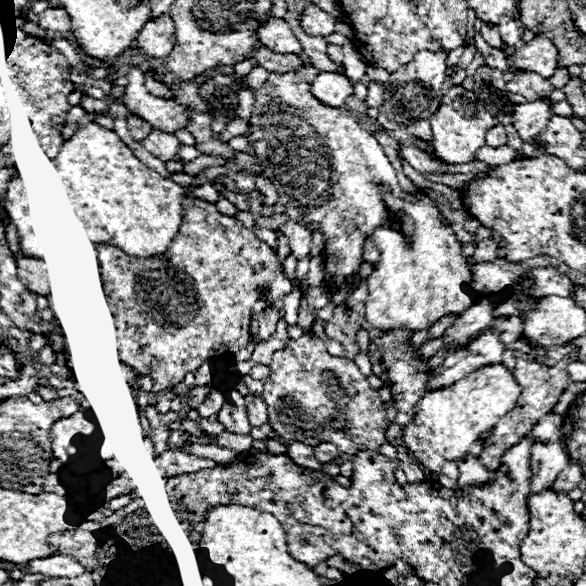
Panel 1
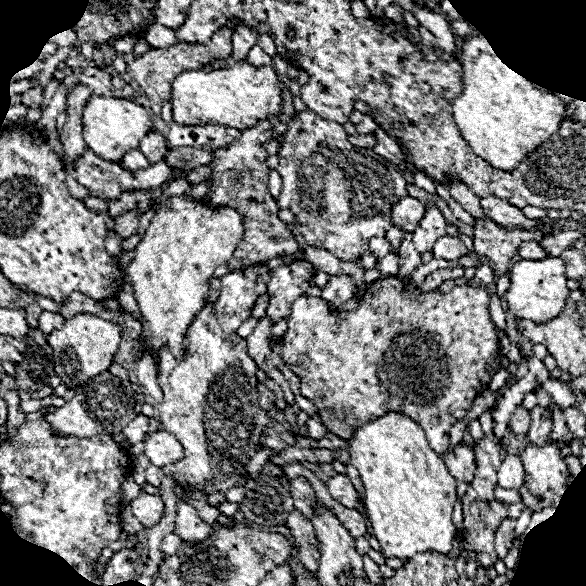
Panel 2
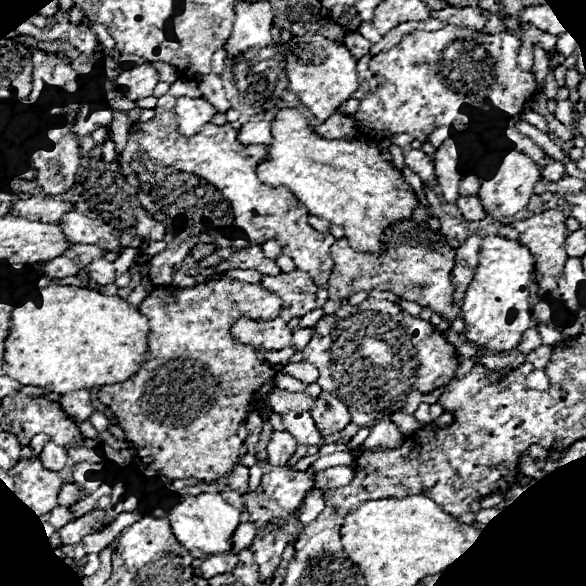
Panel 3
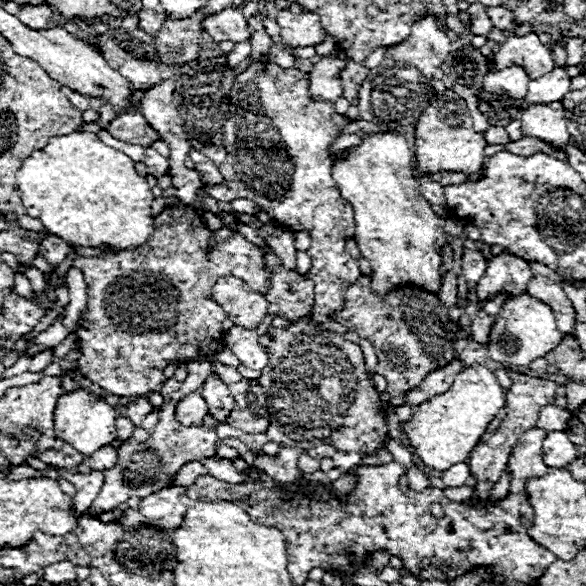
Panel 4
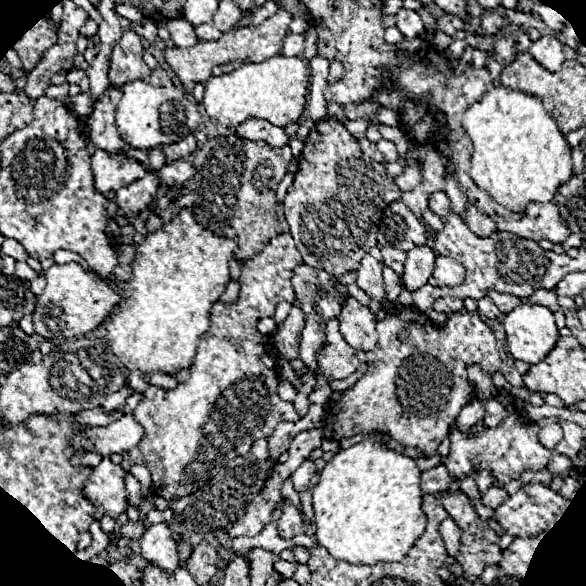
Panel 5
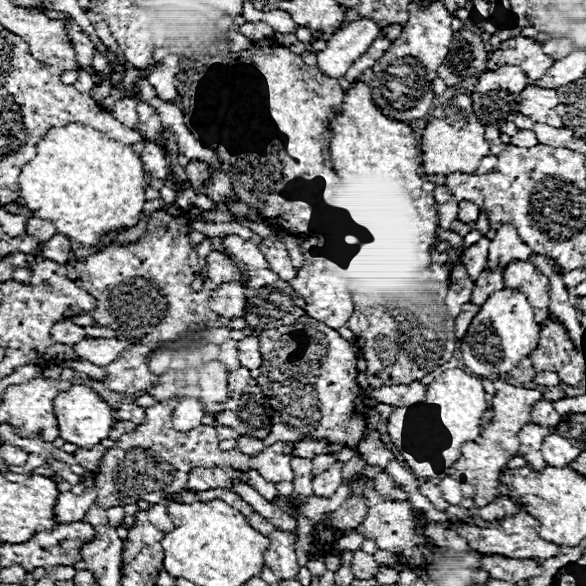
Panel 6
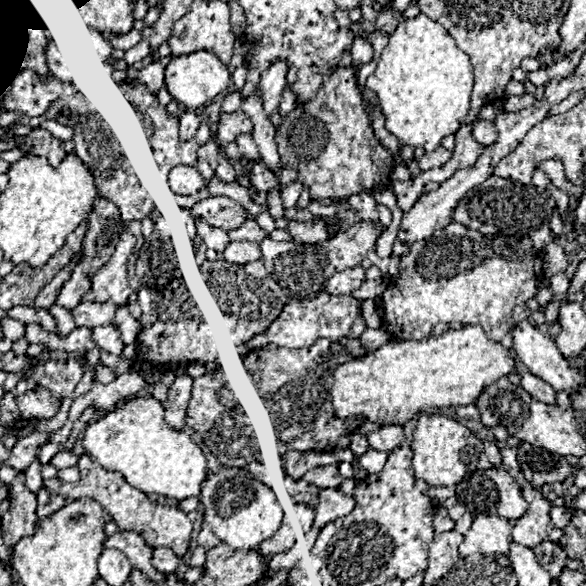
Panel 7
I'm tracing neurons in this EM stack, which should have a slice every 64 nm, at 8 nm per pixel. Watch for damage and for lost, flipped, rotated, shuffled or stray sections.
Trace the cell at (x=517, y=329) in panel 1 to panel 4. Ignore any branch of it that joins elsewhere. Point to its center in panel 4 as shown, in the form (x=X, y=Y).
(x=483, y=324)

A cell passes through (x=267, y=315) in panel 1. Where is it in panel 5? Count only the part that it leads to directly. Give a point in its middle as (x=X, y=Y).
(x=357, y=325)

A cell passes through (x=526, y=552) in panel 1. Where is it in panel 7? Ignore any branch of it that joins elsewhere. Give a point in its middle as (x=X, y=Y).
(x=57, y=561)

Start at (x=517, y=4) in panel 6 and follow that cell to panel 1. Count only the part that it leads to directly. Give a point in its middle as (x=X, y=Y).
(x=547, y=12)

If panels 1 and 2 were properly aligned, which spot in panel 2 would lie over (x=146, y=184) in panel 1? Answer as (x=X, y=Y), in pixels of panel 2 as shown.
(x=373, y=471)

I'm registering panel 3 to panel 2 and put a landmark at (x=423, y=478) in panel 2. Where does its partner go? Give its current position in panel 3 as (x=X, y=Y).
(x=81, y=363)

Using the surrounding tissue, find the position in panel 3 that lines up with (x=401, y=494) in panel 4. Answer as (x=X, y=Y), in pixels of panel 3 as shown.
(x=500, y=389)

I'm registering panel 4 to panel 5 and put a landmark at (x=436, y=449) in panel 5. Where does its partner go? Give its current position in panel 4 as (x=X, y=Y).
(x=79, y=266)

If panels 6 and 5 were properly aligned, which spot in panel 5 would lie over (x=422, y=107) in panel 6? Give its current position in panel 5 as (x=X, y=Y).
(x=77, y=345)

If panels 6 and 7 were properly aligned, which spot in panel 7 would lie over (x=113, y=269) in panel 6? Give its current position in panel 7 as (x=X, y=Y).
(x=339, y=112)

